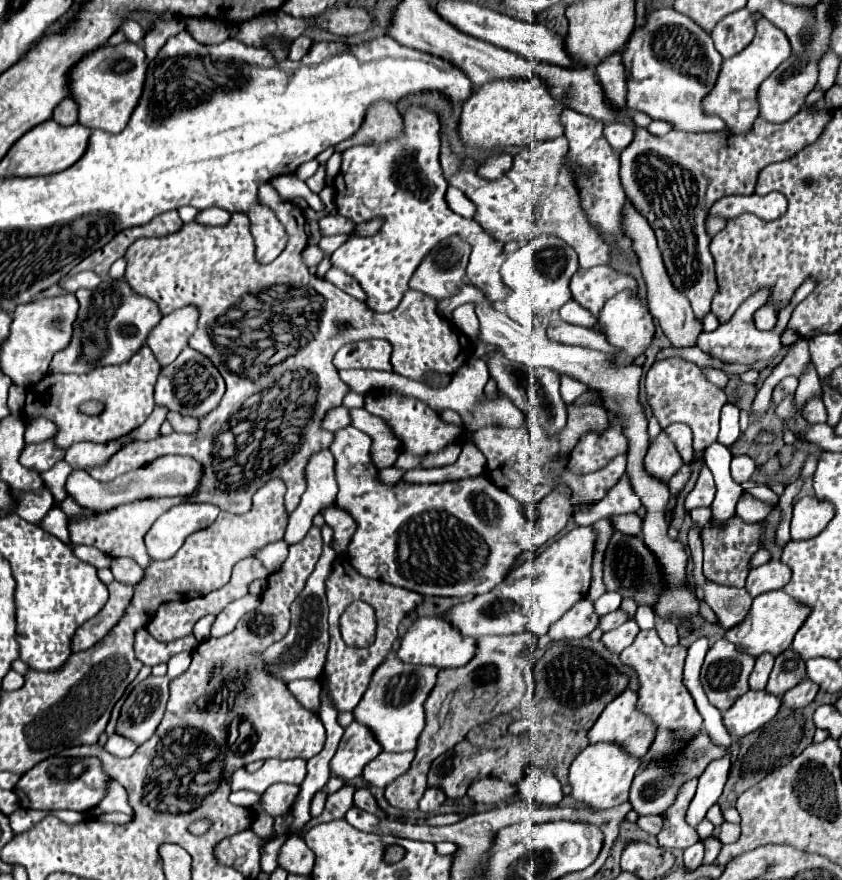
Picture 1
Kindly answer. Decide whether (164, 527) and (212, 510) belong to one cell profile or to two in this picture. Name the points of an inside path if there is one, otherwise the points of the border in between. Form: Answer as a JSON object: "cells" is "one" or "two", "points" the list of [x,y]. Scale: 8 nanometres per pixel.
{"cells":"one","points":[[188,516]]}

